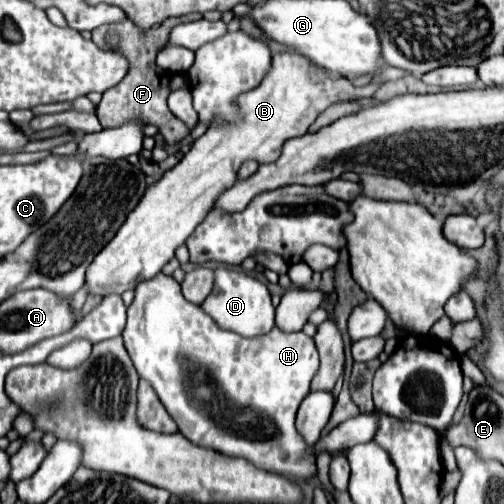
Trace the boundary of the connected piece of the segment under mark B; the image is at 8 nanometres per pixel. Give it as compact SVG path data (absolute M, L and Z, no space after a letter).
M300 54L274 56L270 72L262 84L250 92L244 92L236 100L242 120L234 126L210 126L172 170L164 172L156 184L146 188L142 200L128 214L114 240L108 242L88 266L88 294L102 298L110 294L124 294L126 290L134 290L136 284L154 278L164 264L172 260L176 248L182 246L194 228L206 218L216 202L216 196L232 188L244 160L256 160L258 164L274 162L280 156L284 142L304 136L316 116L330 104L356 96L374 96L378 88L380 84L356 88L346 78L332 80L332 76Z

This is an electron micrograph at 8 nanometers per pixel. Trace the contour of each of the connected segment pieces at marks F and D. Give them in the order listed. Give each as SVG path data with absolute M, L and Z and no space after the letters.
M186 14L186 16L178 16L178 18L168 18L162 22L162 26L152 28L146 34L142 34L128 18L122 20L120 24L100 26L100 28L92 30L94 44L98 44L102 48L104 48L104 34L108 30L116 30L122 38L118 52L124 54L124 58L128 60L128 74L124 76L124 80L120 80L120 84L108 88L102 94L102 102L96 108L96 116L102 124L102 128L114 128L116 124L124 124L124 120L144 120L144 124L152 124L158 128L160 136L164 138L164 144L178 144L180 140L184 140L190 134L186 124L182 120L178 120L166 106L166 98L170 94L170 76L168 76L168 72L164 72L156 66L156 54L168 42L168 34L170 34L172 26L182 24L182 22L194 22L200 18L202 18L200 14Z
M216 268L214 290L202 302L202 308L212 316L212 320L216 320L216 324L220 324L220 328L232 330L240 336L252 338L268 334L274 328L274 306L270 302L270 292L266 284L252 275L236 272L232 268Z

